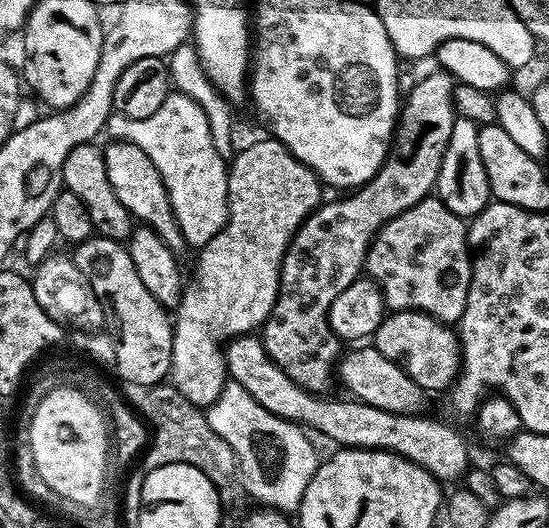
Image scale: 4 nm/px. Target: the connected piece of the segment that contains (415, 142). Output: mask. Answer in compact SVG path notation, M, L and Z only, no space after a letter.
M433 69L424 75L412 87L412 92L402 99L400 118L396 124L396 134L388 156L378 174L363 187L353 190L345 199L336 199L333 203L321 202L316 210L304 218L304 223L294 233L290 245L284 254L280 266L280 288L274 301L274 309L264 322L258 338L263 343L268 356L291 377L299 387L313 393L324 393L334 383L334 372L341 358L342 340L336 336L328 324L330 305L334 305L334 297L346 289L355 279L361 278L368 262L368 246L372 238L398 213L406 213L418 201L429 198L433 194L436 178L442 169L442 157L446 153L446 145L450 145L450 133L454 130L457 119L456 107L452 104L454 80L445 71Z

